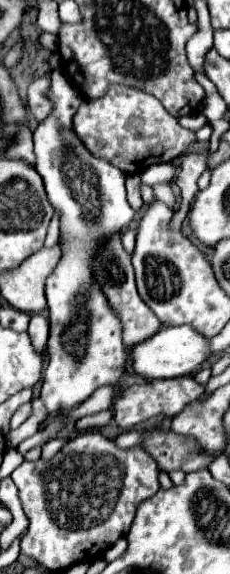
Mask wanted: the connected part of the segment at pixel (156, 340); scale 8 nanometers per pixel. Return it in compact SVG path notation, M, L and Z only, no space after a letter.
M164 327L154 337L148 337L146 343L132 347L132 367L144 379L174 379L188 373L200 371L202 363L208 357L208 339L196 329L182 327Z

